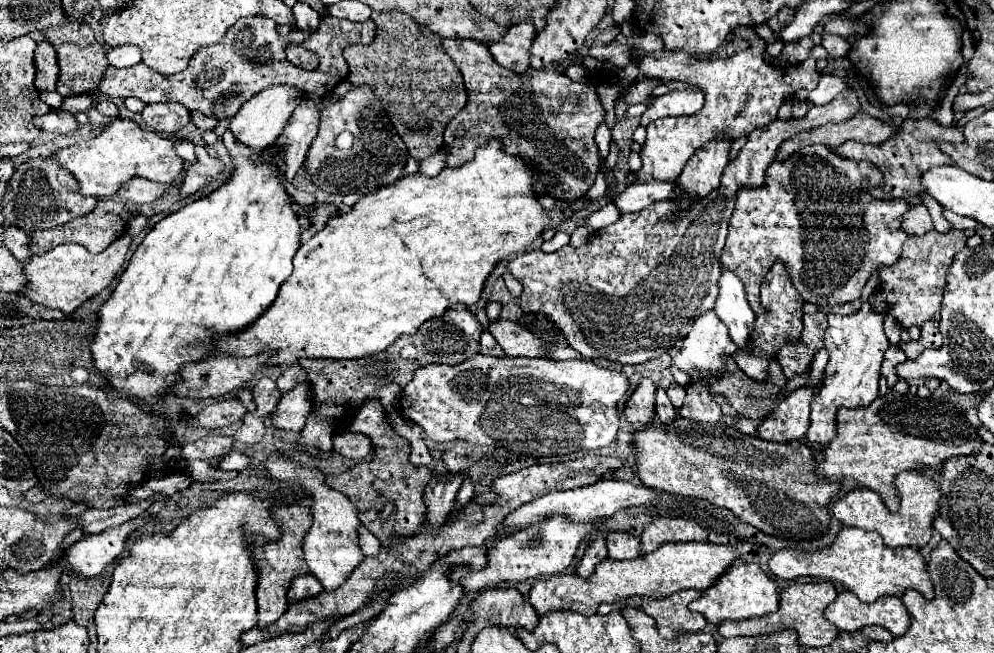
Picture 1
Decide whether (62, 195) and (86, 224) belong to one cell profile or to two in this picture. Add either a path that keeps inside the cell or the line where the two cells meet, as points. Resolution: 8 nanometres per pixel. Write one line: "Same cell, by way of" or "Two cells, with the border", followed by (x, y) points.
Two cells, with the border (29, 233), (32, 229), (52, 230), (55, 227), (63, 226), (65, 223), (79, 218), (81, 215), (86, 215), (94, 210), (98, 199)

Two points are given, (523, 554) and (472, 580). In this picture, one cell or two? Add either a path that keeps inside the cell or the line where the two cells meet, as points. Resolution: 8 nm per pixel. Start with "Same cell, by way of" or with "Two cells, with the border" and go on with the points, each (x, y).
Same cell, by way of (504, 550), (494, 567)

